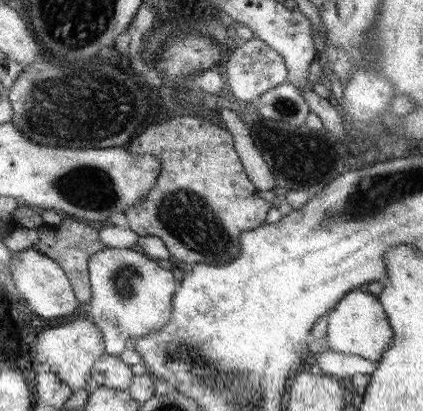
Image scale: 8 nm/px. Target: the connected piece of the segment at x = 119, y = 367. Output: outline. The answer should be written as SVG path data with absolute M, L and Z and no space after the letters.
M103 352L91 365L92 386L102 386L113 390L125 390L131 384L131 370L119 356Z

